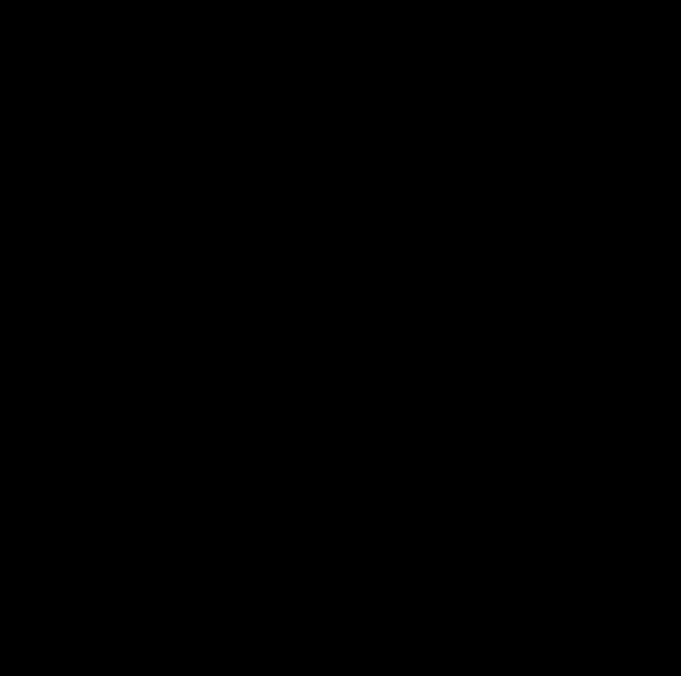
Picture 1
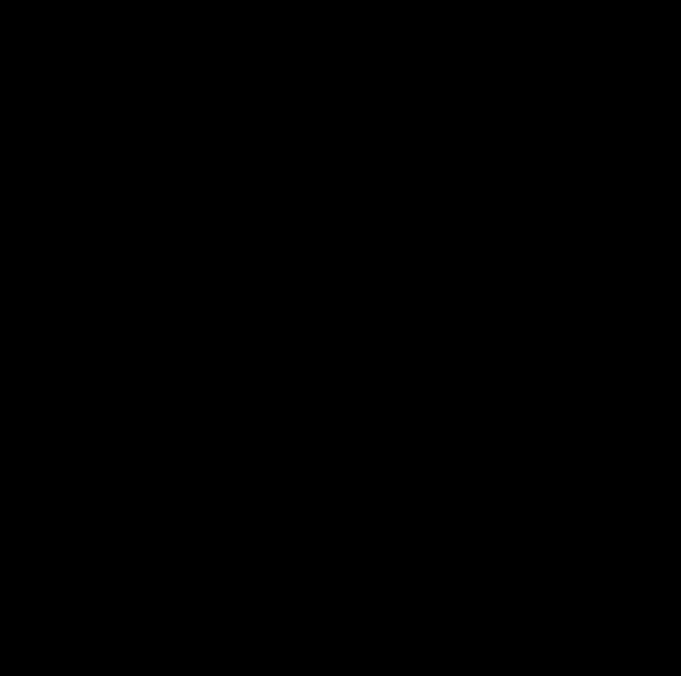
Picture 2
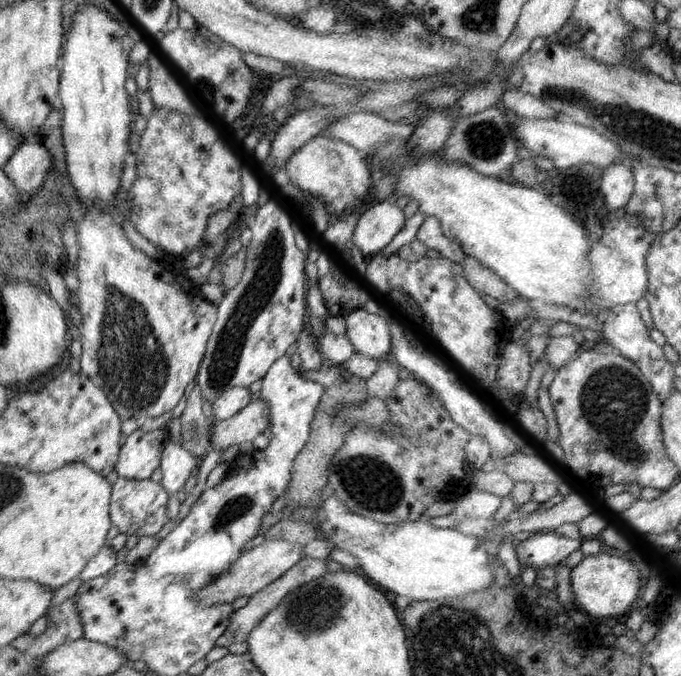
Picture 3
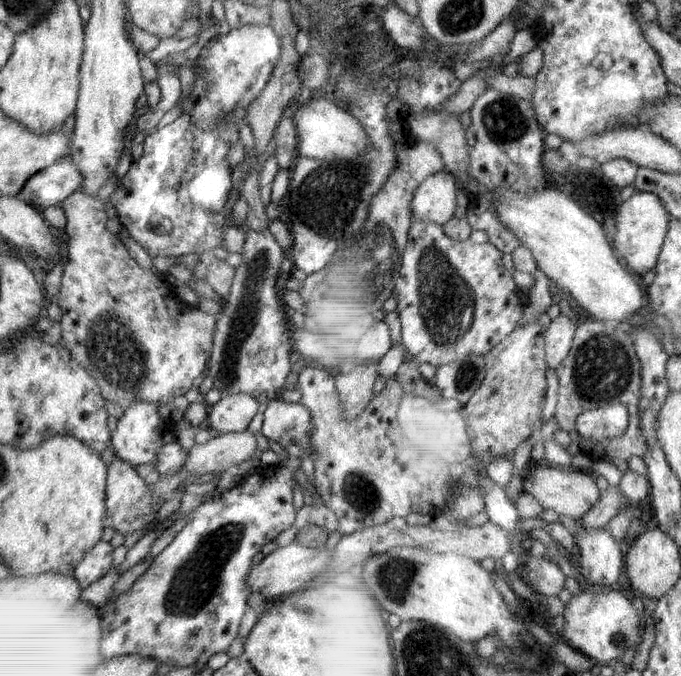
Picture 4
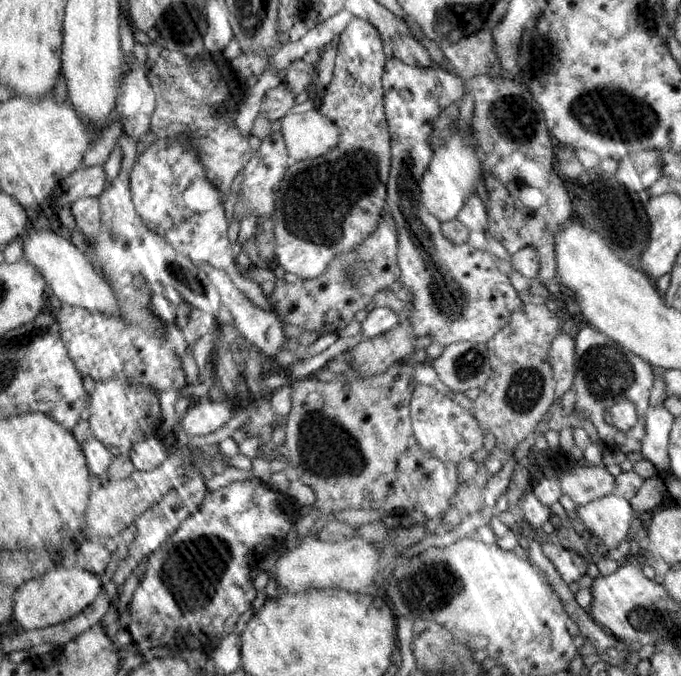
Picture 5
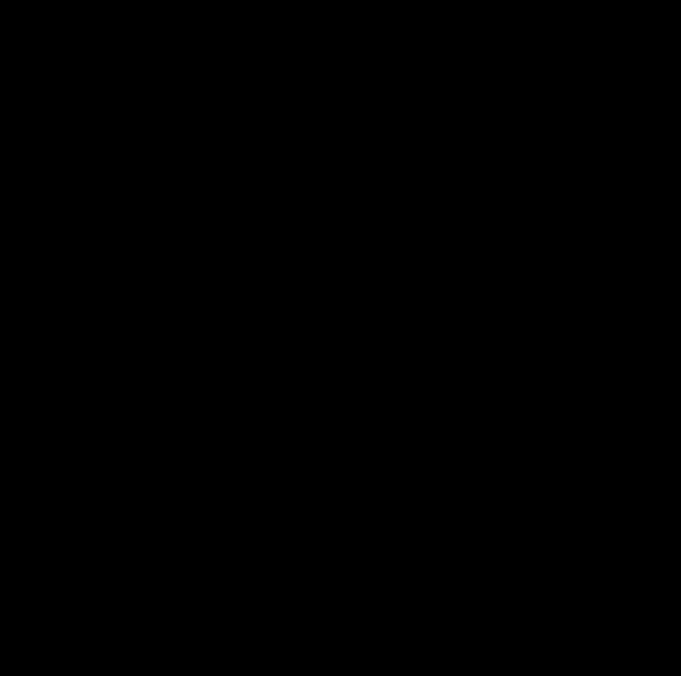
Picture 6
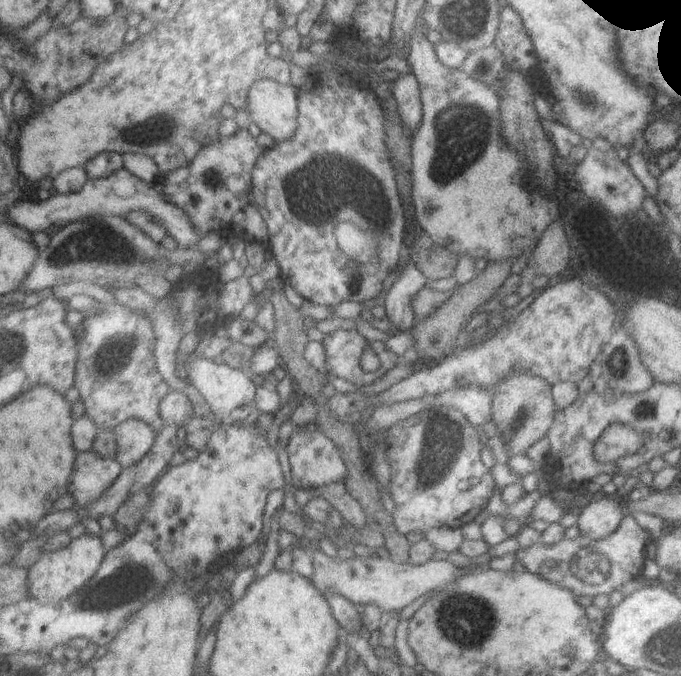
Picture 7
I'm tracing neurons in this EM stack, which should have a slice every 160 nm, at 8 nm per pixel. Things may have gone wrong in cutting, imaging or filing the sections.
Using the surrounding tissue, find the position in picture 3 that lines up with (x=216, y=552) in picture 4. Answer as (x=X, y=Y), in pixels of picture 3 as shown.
(x=206, y=544)

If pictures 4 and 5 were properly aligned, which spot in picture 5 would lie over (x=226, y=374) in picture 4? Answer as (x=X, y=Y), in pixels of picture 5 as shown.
(x=213, y=380)

